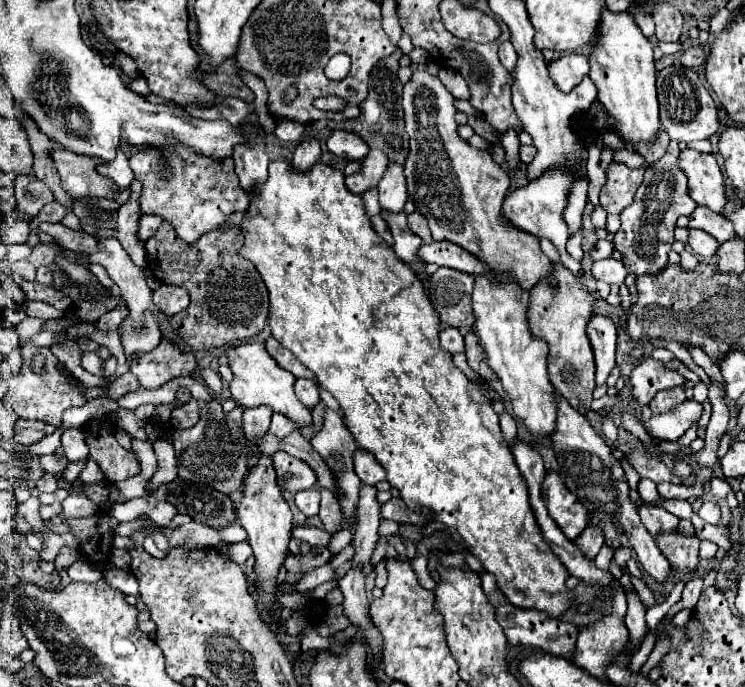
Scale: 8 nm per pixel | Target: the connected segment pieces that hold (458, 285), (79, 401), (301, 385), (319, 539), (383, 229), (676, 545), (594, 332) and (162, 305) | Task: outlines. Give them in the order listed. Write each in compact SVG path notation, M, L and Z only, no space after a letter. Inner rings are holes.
M439 268L427 284L429 300L441 314L445 326L471 328L475 316L471 314L471 290L473 278L451 268Z
M25 342L25 346L21 348L21 352L23 352L23 368L21 368L21 372L13 380L9 380L11 390L9 390L9 396L7 396L5 402L23 420L43 420L43 422L53 424L55 428L59 428L61 426L63 410L71 408L71 406L83 406L83 404L87 404L87 400L79 394L77 388L73 388L69 384L69 378L65 378L57 370L57 358L49 352L49 348L35 348L33 344ZM35 354L41 354L45 358L41 374L37 374L37 372L31 370L31 362L33 362Z
M297 378L297 382L295 382L295 394L297 394L297 398L307 408L313 408L321 400L319 398L319 390L317 390L317 384L311 378Z
M313 526L293 528L291 530L291 536L293 538L299 538L299 540L305 540L311 546L327 546L329 544L329 538L331 538L325 530L319 530L319 528L313 528Z
M377 214L377 216L373 216L371 218L371 226L373 226L373 230L389 244L389 246L393 246L393 236L391 236L391 232L387 230L387 224L385 224L385 220Z
M679 532L659 534L655 536L659 550L671 562L671 568L679 574L691 574L699 568L699 538L697 536L681 536Z
M591 314L587 322L587 338L593 348L597 364L597 386L605 384L609 372L615 368L615 346L617 346L617 326L609 316Z
M161 284L153 292L153 302L161 312L165 312L167 316L173 316L173 314L177 314L189 306L189 294L181 286Z

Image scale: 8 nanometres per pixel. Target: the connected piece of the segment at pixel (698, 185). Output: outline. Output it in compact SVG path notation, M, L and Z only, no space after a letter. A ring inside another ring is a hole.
M687 148L679 156L679 168L689 178L689 196L699 206L707 206L711 212L721 214L727 198L723 174L717 166L715 156Z

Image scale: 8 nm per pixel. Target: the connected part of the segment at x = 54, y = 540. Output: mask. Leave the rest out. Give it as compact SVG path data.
M35 532L35 534L43 540L43 550L39 552L43 560L55 560L61 546L71 546L71 548L79 550L79 544L75 542L75 536L71 536L71 534L61 534L61 536L49 534L49 532Z

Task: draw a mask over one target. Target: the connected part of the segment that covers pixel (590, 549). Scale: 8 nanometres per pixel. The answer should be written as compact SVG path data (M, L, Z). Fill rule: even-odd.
M591 524L591 526L587 526L587 528L583 530L583 534L575 540L575 544L577 544L583 552L587 552L587 558L595 558L597 552L601 550L601 546L605 544L605 532L603 532L603 528Z

